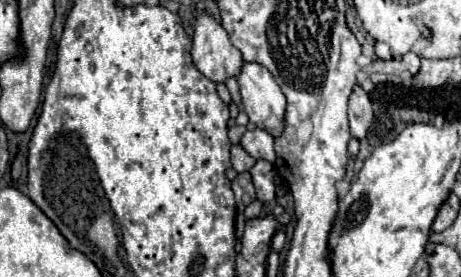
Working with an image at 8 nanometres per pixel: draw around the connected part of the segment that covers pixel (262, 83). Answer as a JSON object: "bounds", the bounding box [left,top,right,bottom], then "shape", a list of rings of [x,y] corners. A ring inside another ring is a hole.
{"bounds":[237,63,285,137],"shape":[[[245,63],[237,81],[241,87],[241,97],[249,121],[277,137],[285,119],[285,95],[277,85],[275,77],[263,65]],[[271,117],[279,121],[279,131],[273,129],[271,123],[267,123]]]}

